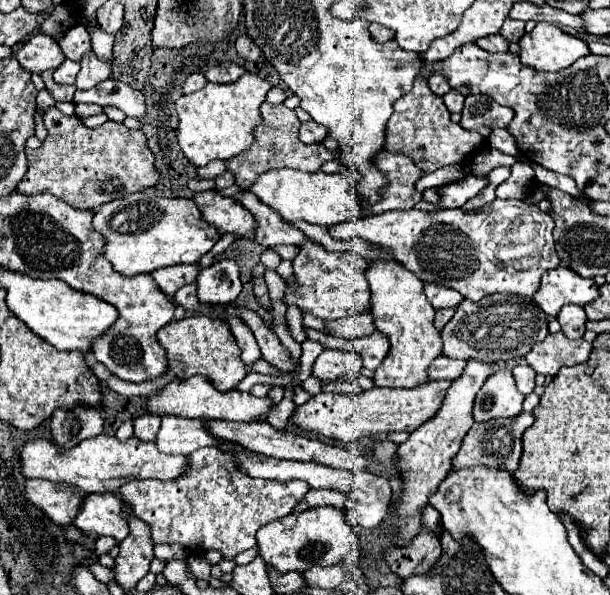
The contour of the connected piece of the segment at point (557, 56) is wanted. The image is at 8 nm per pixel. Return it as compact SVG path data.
M536 23L520 43L520 61L536 71L554 73L586 55L590 55L588 43L564 33L554 23Z

